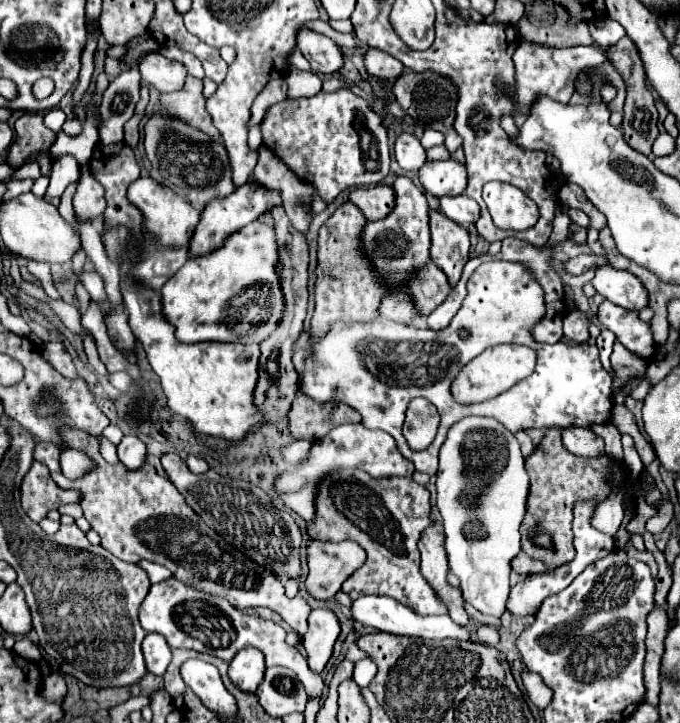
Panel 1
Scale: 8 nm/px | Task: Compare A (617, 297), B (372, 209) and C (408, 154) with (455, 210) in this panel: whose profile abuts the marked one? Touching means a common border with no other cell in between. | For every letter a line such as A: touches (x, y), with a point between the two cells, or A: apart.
A: apart
B: apart
C: apart

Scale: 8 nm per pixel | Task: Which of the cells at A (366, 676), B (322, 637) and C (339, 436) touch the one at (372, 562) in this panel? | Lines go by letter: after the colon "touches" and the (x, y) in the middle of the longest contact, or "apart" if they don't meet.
A: apart
B: apart
C: touches (383, 477)

